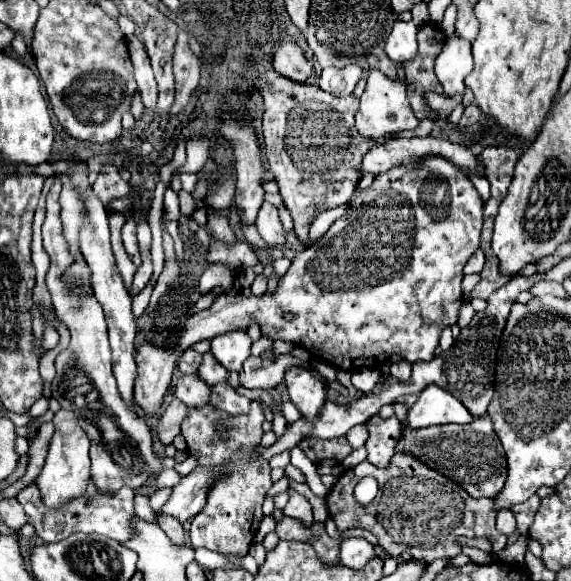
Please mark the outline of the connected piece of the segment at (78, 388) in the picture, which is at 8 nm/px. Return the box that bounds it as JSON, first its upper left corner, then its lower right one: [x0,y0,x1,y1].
[42,181,174,493]

